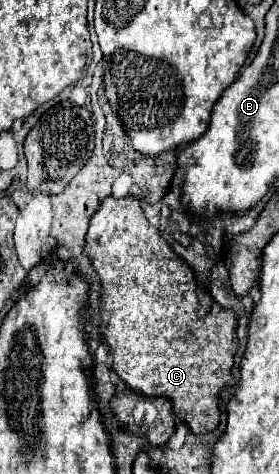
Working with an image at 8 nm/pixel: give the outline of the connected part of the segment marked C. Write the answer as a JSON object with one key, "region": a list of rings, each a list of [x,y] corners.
{"region":[[[136,196],[104,198],[102,208],[90,220],[86,236],[86,254],[102,280],[100,330],[114,358],[114,372],[132,390],[138,390],[146,396],[170,398],[174,404],[174,412],[182,422],[190,426],[194,434],[214,430],[220,420],[218,394],[224,386],[232,382],[230,370],[234,362],[234,352],[238,350],[238,320],[234,310],[218,306],[210,292],[196,282],[192,268],[180,256],[176,256],[172,246],[160,236],[160,232],[148,224]]]}

